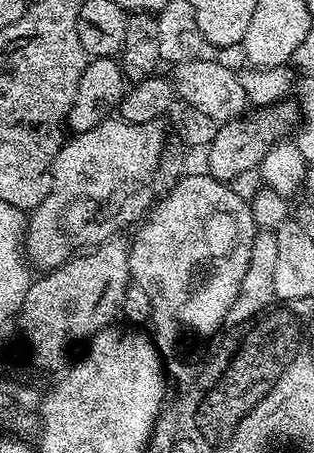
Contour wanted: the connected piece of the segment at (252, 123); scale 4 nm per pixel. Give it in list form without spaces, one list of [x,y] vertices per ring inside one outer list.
[[[278,101],[271,106],[259,106],[257,109],[254,109],[256,110],[254,112],[251,110],[249,113],[242,115],[241,118],[236,118],[230,122],[221,124],[215,133],[215,139],[210,143],[208,150],[205,152],[207,154],[205,170],[219,181],[233,181],[239,175],[253,172],[259,166],[259,163],[265,155],[271,151],[271,148],[285,136],[282,134],[289,129],[290,122],[293,119],[295,122],[295,112],[293,115],[284,104],[285,102]]]

